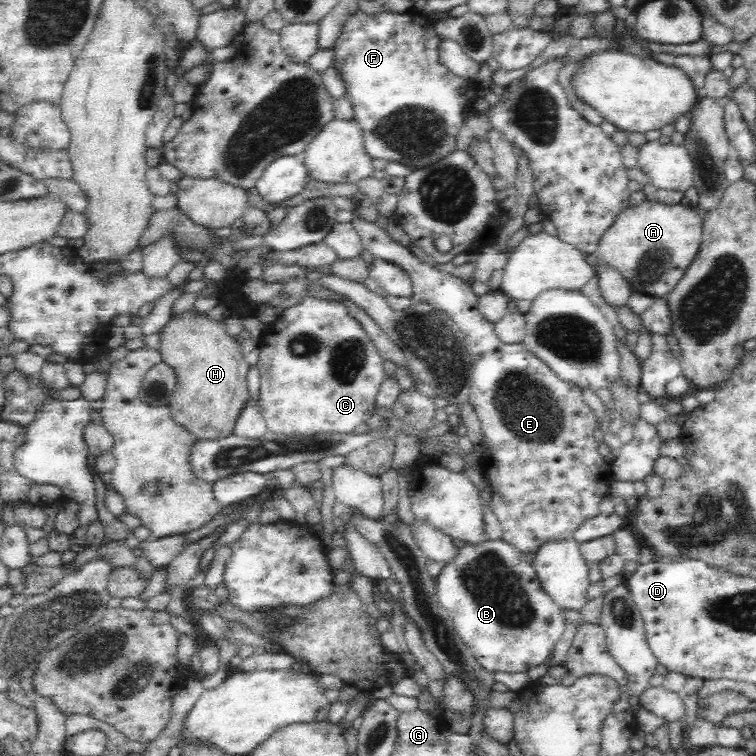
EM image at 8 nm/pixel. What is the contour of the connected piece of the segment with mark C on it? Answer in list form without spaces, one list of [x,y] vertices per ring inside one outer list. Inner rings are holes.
[[[304,296],[298,304],[285,308],[275,321],[265,326],[262,336],[258,340],[258,347],[259,355],[256,362],[256,370],[259,371],[260,375],[260,393],[257,402],[258,407],[260,408],[260,413],[266,422],[268,432],[274,432],[274,434],[282,434],[284,436],[290,435],[303,437],[334,432],[338,434],[352,434],[367,428],[371,418],[377,412],[378,392],[380,392],[382,382],[385,382],[386,376],[383,369],[385,360],[381,357],[379,350],[371,341],[371,338],[364,330],[364,327],[350,314],[350,311],[342,303]]]

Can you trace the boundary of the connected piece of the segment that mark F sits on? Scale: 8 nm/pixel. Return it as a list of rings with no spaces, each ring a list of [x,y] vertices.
[[[358,9],[343,26],[342,34],[340,34],[334,48],[335,59],[333,66],[335,66],[342,75],[344,82],[346,82],[345,97],[353,104],[354,114],[353,119],[362,127],[364,146],[366,152],[373,158],[384,158],[384,160],[390,162],[400,162],[408,166],[412,170],[418,170],[425,166],[437,163],[442,158],[447,157],[451,152],[458,149],[456,144],[456,137],[459,130],[463,125],[464,118],[463,112],[470,110],[471,107],[478,108],[482,106],[480,101],[480,92],[482,88],[477,86],[471,79],[463,79],[454,74],[449,68],[446,68],[440,61],[440,55],[438,55],[438,48],[442,44],[442,37],[438,35],[436,29],[432,26],[426,28],[426,24],[420,24],[416,21],[416,18],[410,13],[383,13],[377,15],[366,15],[366,13]]]

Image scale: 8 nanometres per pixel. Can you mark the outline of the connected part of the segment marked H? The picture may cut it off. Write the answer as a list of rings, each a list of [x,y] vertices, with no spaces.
[[[193,308],[182,314],[172,312],[170,320],[164,324],[158,335],[160,358],[174,369],[176,375],[175,392],[168,405],[172,419],[197,439],[220,440],[232,435],[238,416],[245,402],[249,400],[247,373],[250,369],[235,336],[229,335],[221,322],[208,319],[206,312],[198,312]]]

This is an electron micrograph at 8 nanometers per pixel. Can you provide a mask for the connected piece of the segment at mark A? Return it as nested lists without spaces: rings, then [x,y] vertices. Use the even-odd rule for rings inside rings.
[[[645,200],[637,206],[626,207],[614,224],[602,235],[595,253],[606,265],[618,270],[631,284],[633,292],[654,297],[665,297],[684,276],[690,263],[696,258],[703,239],[703,217],[697,208],[678,203],[652,204]]]

